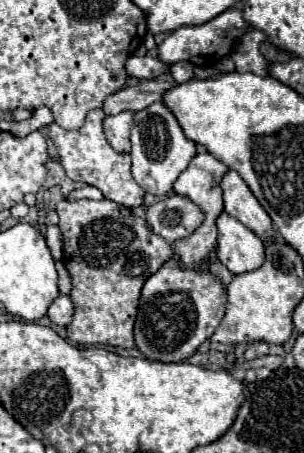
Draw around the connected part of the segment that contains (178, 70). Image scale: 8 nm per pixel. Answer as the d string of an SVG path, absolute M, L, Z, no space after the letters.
M187 61L178 62L171 67L171 75L177 83L183 83L193 77L194 67Z

